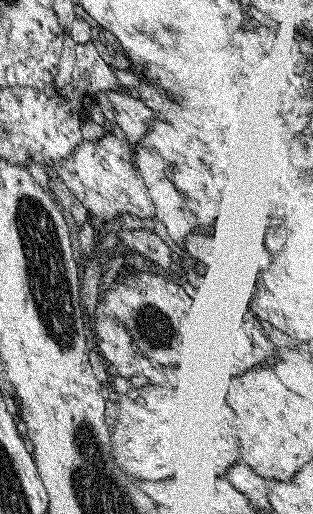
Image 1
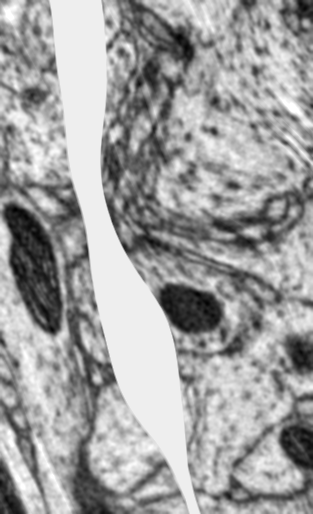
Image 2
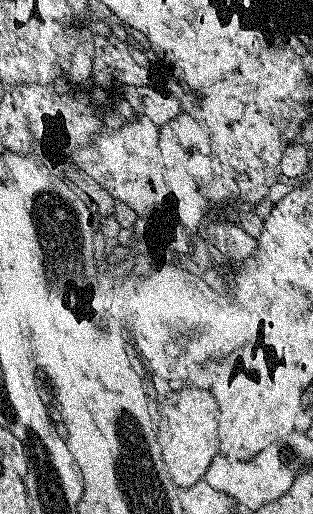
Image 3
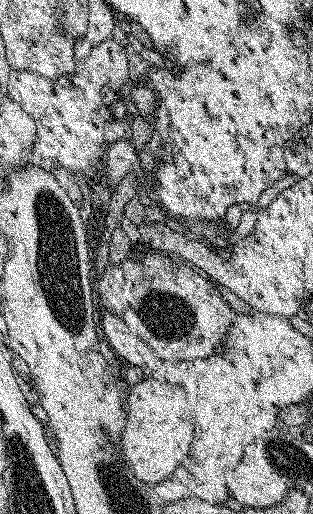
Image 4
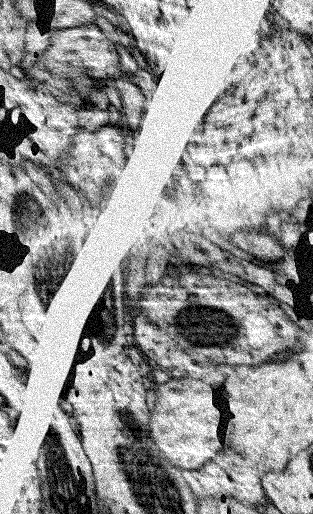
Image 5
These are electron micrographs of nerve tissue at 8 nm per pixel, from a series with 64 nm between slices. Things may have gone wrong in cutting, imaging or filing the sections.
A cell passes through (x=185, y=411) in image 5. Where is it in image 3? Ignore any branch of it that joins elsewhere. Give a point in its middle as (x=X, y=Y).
(x=187, y=432)

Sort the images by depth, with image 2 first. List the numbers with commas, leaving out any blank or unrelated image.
2, 4, 5, 1, 3

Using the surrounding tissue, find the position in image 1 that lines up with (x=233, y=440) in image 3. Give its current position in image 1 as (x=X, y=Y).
(x=268, y=455)

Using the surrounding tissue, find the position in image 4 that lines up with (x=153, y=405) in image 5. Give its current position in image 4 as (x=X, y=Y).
(x=133, y=414)

